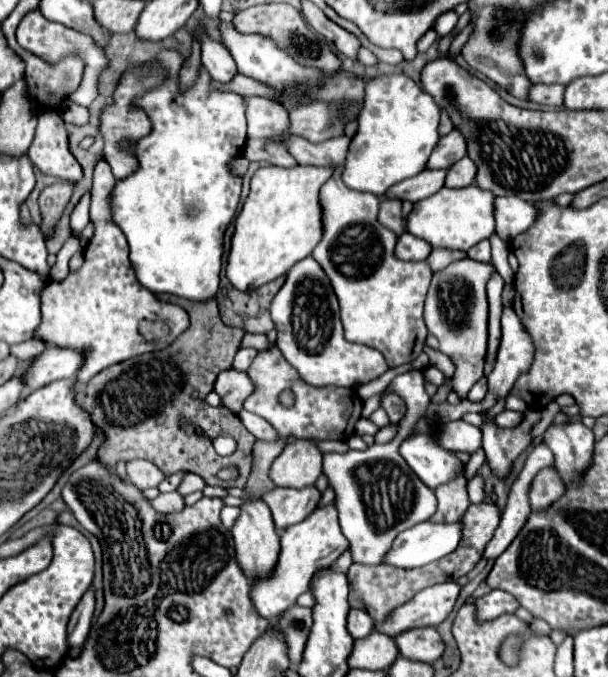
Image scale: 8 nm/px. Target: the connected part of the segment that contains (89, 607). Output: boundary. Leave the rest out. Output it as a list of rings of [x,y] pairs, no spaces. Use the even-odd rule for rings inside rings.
[[[90,587],[86,591],[86,595],[82,597],[82,601],[78,603],[78,607],[74,609],[70,623],[68,623],[68,649],[76,649],[80,647],[90,631],[90,621],[92,621],[92,613],[94,613],[94,587]]]

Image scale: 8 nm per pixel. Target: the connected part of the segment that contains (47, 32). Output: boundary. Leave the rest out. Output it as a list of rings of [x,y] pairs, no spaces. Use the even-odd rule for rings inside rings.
[[[28,11],[28,15],[20,21],[18,25],[18,31],[16,31],[16,37],[18,37],[18,43],[32,51],[34,55],[42,57],[46,63],[50,65],[56,65],[58,61],[62,61],[64,57],[70,57],[70,55],[76,55],[84,61],[84,75],[82,75],[82,81],[80,81],[80,87],[70,95],[70,101],[76,103],[76,105],[82,105],[82,107],[90,107],[90,103],[100,95],[98,91],[98,85],[100,85],[100,75],[102,71],[108,67],[110,59],[106,57],[104,49],[100,45],[94,43],[94,39],[90,35],[84,35],[80,31],[74,31],[66,25],[60,25],[60,23],[52,23],[48,19],[42,17],[40,11]]]

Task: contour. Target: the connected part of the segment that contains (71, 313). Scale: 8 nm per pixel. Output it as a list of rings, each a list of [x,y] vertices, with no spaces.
[[[98,161],[96,169],[94,169],[94,199],[90,205],[90,219],[94,223],[94,235],[84,251],[84,265],[80,267],[80,271],[70,273],[66,279],[62,281],[50,281],[42,287],[40,291],[40,299],[42,299],[42,323],[38,325],[38,329],[34,331],[34,337],[48,343],[48,345],[56,345],[56,347],[70,347],[70,349],[80,349],[82,351],[82,367],[76,373],[76,383],[88,383],[94,375],[98,375],[102,369],[126,361],[134,355],[144,355],[150,351],[160,349],[160,345],[156,341],[146,341],[140,333],[138,333],[138,323],[146,317],[156,317],[164,323],[168,323],[170,327],[170,341],[176,339],[184,329],[188,329],[188,315],[182,307],[172,305],[172,303],[162,303],[158,301],[152,291],[148,291],[146,287],[142,287],[134,275],[134,269],[130,265],[128,259],[128,243],[126,237],[122,233],[120,227],[116,227],[114,219],[112,219],[112,191],[116,185],[116,177],[110,171],[110,165],[106,161]]]

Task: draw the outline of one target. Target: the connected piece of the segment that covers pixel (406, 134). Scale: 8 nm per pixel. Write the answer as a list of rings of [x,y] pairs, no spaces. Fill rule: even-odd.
[[[380,75],[380,77],[372,77],[366,83],[366,99],[364,99],[364,109],[358,117],[358,131],[352,137],[350,149],[348,149],[348,157],[344,163],[344,173],[342,179],[350,189],[356,191],[368,191],[374,195],[384,195],[386,189],[390,189],[392,185],[414,177],[416,173],[420,173],[432,153],[432,149],[436,147],[440,135],[438,135],[438,121],[440,121],[440,109],[434,103],[434,99],[420,89],[408,75]]]

